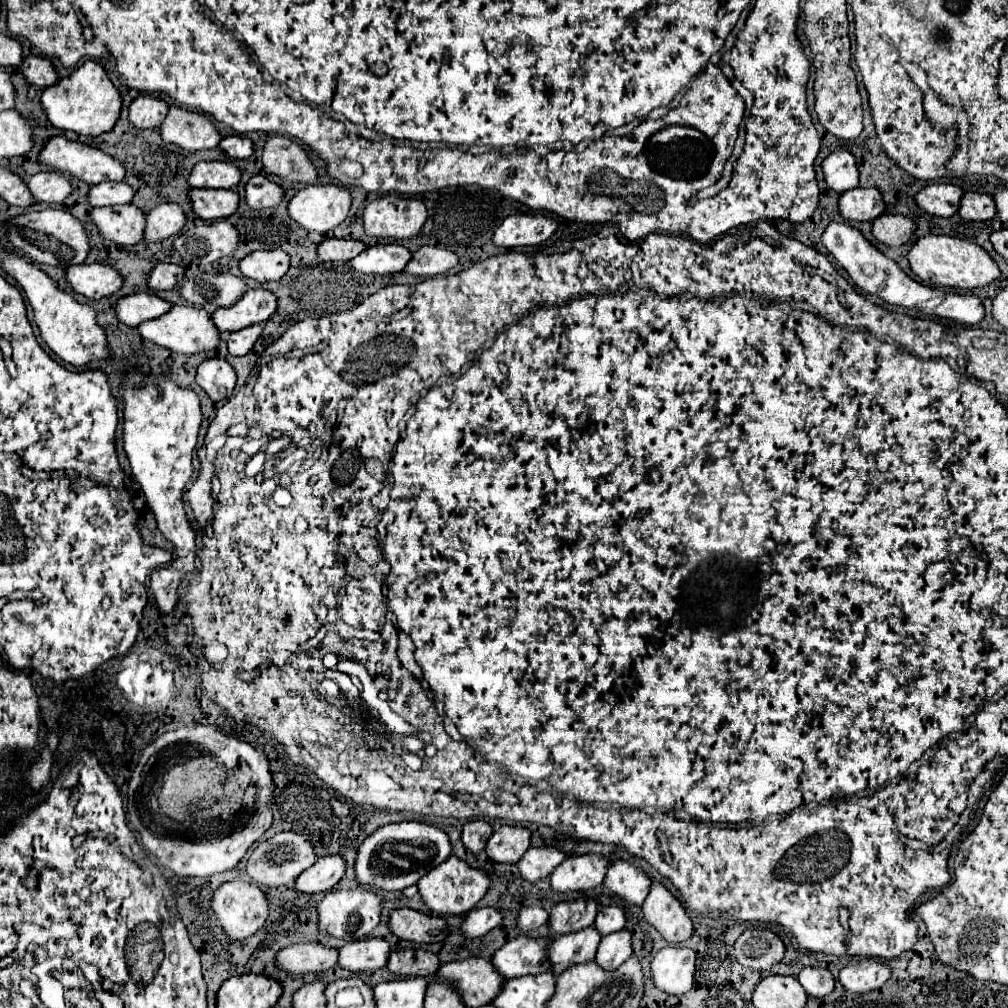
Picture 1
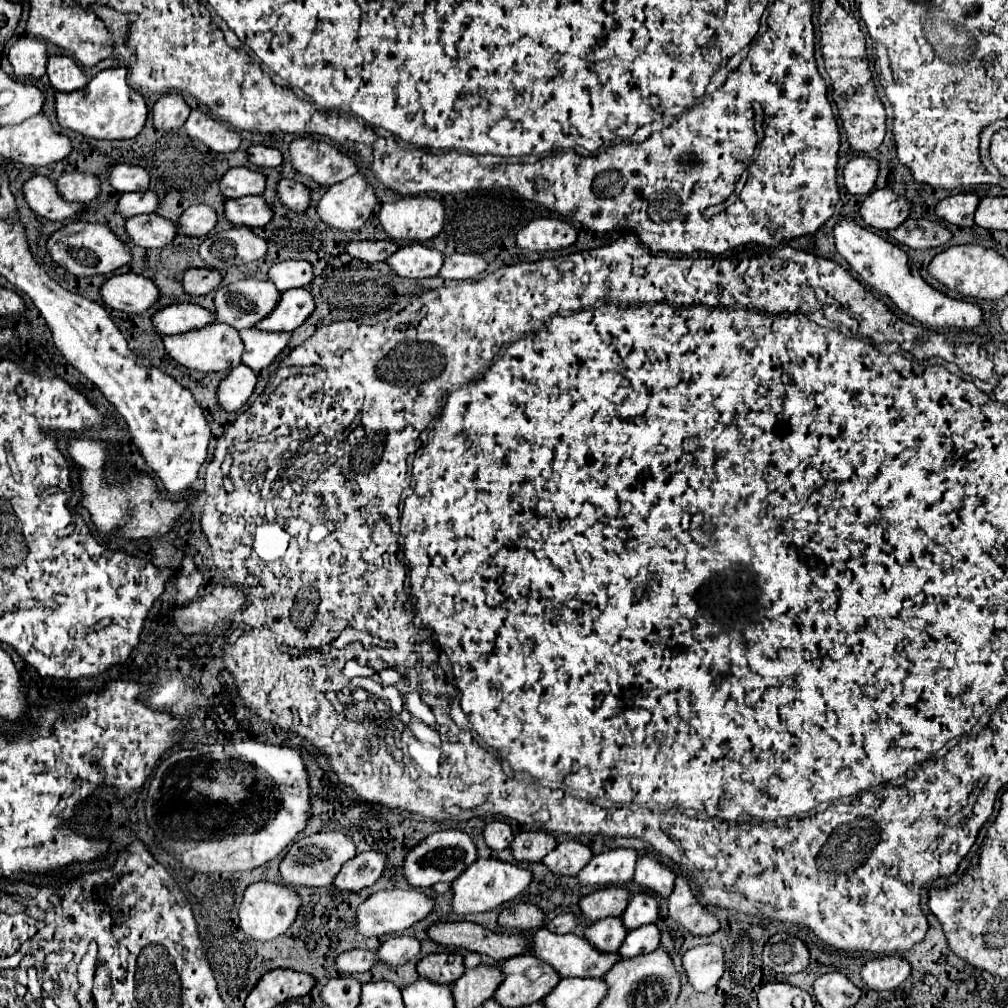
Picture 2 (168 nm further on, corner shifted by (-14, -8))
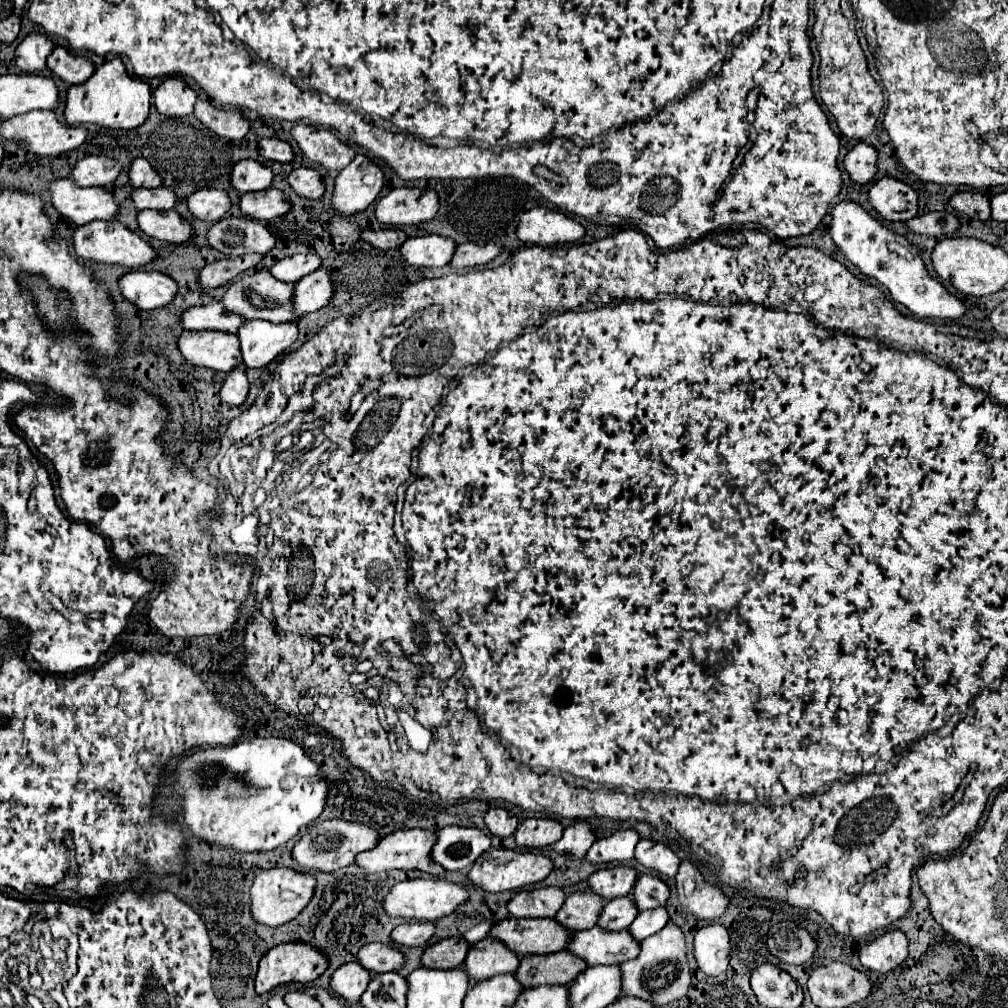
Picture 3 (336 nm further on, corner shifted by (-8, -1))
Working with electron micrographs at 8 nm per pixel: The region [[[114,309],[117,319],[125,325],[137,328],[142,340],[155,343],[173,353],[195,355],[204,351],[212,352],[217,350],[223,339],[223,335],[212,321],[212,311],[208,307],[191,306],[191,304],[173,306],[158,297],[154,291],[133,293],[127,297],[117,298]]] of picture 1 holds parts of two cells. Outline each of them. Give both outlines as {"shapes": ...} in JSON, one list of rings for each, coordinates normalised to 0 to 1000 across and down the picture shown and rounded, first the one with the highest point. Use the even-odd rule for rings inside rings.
{"shapes":[[[[150,289],[132,291],[126,295],[116,296],[113,307],[118,318],[136,325],[140,323],[140,320],[163,313],[171,305],[171,302]]],[[[189,302],[175,303],[163,313],[140,320],[140,323],[136,324],[136,327],[139,329],[141,337],[154,340],[154,342],[169,347],[172,350],[193,352],[199,351],[202,348],[210,349],[217,344],[221,332],[216,328],[214,322],[212,322],[209,310],[206,305],[189,304]]]]}

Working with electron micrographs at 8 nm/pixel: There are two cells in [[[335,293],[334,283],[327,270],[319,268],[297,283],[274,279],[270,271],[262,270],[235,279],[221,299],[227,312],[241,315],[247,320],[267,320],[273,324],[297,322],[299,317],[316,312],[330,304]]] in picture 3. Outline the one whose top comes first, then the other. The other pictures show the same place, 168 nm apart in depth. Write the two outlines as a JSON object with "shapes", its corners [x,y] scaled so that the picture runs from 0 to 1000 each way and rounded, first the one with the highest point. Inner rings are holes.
{"shapes":[[[[316,266],[294,281],[291,305],[297,314],[313,310],[327,302],[332,291],[324,268]]],[[[260,268],[233,277],[219,297],[225,310],[239,313],[245,317],[265,317],[271,321],[295,319],[297,313],[291,305],[294,281],[272,277],[268,269]]]]}

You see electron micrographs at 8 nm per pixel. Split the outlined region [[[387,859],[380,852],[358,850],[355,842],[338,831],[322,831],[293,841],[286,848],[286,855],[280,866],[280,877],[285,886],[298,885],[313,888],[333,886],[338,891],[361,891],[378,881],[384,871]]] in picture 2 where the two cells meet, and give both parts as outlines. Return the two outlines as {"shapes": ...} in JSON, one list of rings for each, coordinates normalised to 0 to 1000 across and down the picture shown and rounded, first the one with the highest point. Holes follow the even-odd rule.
{"shapes":[[[[319,824],[306,828],[301,832],[291,834],[284,841],[284,848],[278,859],[278,870],[283,879],[292,881],[296,878],[311,881],[323,881],[328,879],[335,864],[345,853],[354,848],[355,841],[352,835],[335,824]]],[[[356,843],[350,852],[341,856],[328,879],[335,884],[358,884],[375,874],[384,852],[377,845]]]]}

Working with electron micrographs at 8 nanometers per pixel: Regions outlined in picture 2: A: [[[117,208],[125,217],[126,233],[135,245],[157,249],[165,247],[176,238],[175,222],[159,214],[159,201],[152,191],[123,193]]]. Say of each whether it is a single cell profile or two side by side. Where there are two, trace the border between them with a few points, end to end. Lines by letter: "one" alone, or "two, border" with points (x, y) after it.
A: two, border (157, 211), (134, 214), (125, 219)

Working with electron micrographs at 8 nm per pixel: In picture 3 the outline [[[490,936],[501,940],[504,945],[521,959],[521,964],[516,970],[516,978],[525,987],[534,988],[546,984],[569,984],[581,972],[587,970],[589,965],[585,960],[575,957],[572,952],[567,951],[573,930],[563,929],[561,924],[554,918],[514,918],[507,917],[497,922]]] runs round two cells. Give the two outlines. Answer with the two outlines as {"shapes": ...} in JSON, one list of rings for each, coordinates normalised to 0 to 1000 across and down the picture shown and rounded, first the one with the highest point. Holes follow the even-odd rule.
{"shapes":[[[[503,910],[501,913],[493,915],[486,926],[486,929],[497,933],[500,938],[514,949],[520,950],[524,947],[551,946],[557,942],[563,942],[568,928],[568,923],[559,922],[557,917],[550,911],[510,911]]],[[[557,942],[551,946],[524,947],[517,950],[512,970],[521,979],[530,980],[542,976],[564,976],[584,959],[580,952],[567,944]]]]}

